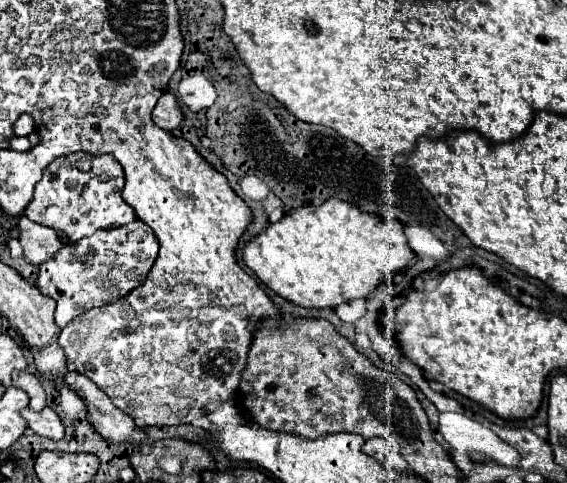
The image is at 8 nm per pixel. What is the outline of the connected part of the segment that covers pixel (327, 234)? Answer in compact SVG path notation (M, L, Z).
M330 198L320 206L304 204L294 212L284 214L276 224L268 224L244 246L242 260L260 278L260 282L278 296L304 308L334 308L354 298L366 298L382 280L388 280L392 274L406 268L414 260L414 252L408 246L400 222L388 222L380 216L358 210L350 202Z

